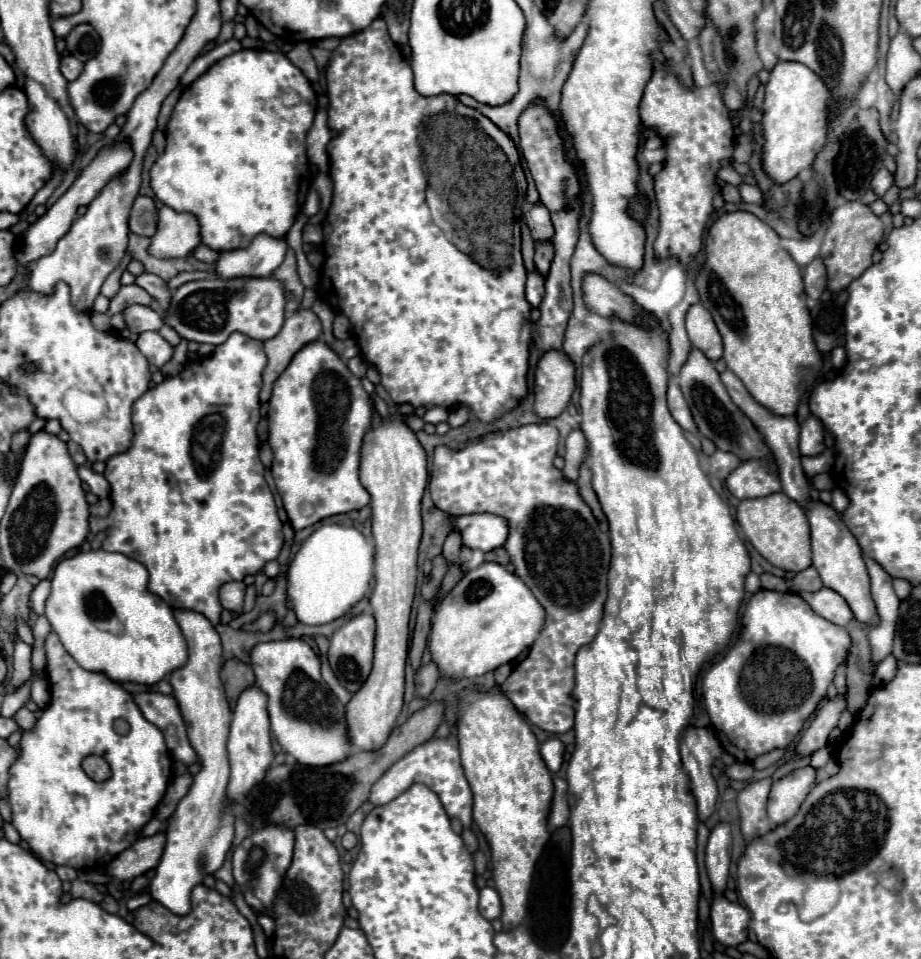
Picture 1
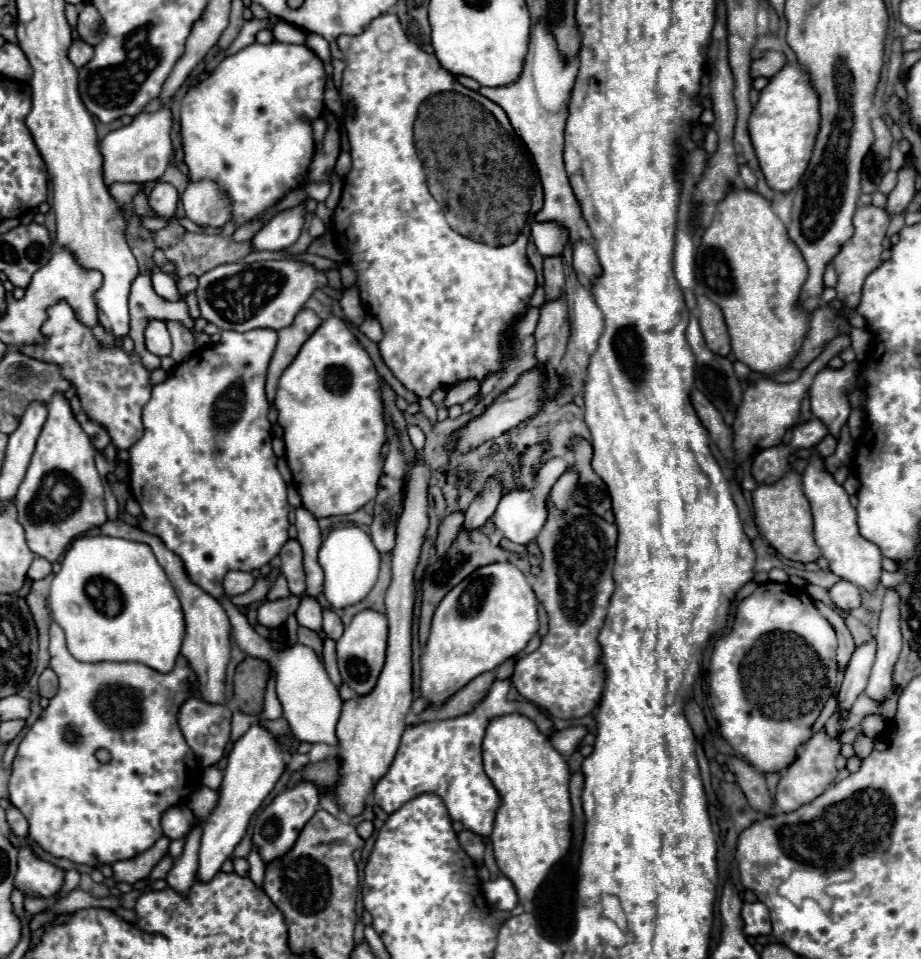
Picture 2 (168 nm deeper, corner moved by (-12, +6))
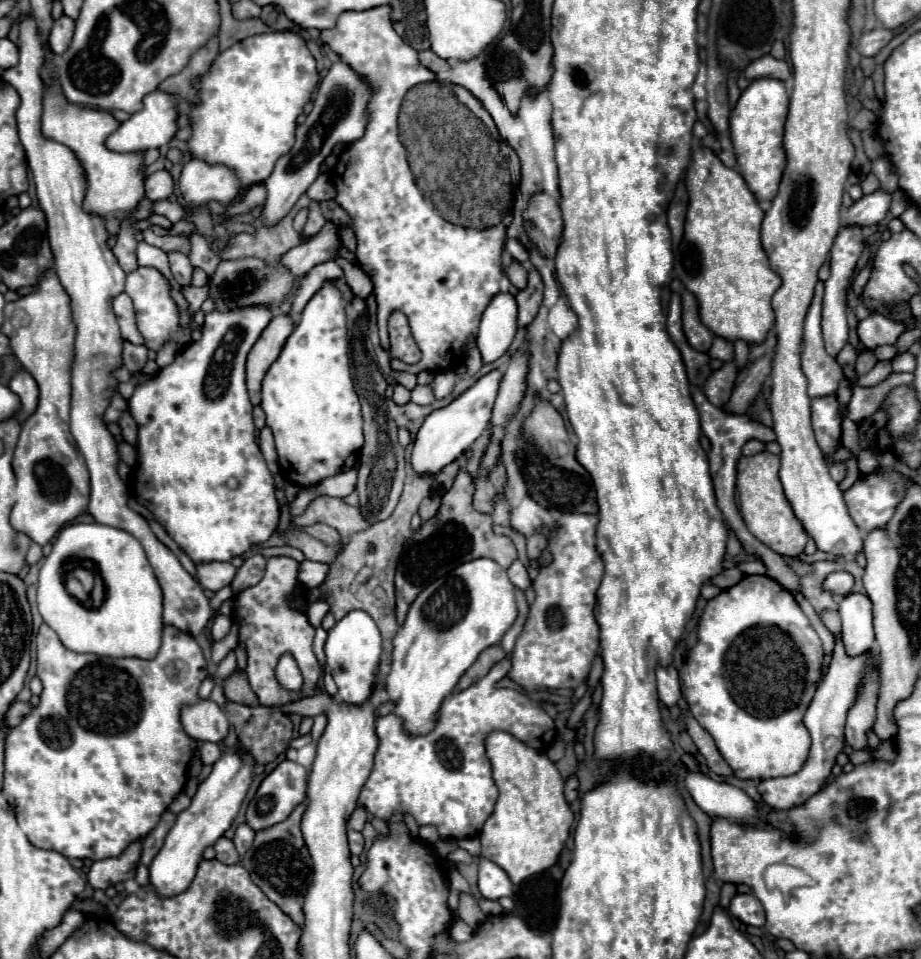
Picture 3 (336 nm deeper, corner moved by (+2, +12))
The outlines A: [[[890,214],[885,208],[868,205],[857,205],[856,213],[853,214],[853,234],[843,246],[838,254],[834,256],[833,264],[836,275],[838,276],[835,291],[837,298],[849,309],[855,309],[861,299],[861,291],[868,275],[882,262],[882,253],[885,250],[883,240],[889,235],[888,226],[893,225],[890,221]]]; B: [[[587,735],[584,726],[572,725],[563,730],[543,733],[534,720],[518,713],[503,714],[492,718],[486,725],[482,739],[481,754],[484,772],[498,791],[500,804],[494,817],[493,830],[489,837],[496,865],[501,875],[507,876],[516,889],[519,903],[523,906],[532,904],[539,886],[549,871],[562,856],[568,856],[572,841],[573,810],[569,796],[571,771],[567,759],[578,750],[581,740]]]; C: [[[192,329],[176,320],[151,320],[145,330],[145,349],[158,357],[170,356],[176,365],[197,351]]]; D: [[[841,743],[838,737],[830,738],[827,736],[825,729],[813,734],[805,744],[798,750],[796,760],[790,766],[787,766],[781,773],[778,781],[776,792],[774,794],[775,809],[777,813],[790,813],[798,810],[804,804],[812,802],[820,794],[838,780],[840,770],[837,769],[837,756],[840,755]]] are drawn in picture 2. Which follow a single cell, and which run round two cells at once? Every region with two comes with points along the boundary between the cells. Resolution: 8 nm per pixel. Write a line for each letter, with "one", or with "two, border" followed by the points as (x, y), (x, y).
A: one
B: two, border (549, 734), (548, 737), (551, 745), (567, 758)
C: two, border (165, 321), (165, 326), (171, 340), (170, 355)
D: one

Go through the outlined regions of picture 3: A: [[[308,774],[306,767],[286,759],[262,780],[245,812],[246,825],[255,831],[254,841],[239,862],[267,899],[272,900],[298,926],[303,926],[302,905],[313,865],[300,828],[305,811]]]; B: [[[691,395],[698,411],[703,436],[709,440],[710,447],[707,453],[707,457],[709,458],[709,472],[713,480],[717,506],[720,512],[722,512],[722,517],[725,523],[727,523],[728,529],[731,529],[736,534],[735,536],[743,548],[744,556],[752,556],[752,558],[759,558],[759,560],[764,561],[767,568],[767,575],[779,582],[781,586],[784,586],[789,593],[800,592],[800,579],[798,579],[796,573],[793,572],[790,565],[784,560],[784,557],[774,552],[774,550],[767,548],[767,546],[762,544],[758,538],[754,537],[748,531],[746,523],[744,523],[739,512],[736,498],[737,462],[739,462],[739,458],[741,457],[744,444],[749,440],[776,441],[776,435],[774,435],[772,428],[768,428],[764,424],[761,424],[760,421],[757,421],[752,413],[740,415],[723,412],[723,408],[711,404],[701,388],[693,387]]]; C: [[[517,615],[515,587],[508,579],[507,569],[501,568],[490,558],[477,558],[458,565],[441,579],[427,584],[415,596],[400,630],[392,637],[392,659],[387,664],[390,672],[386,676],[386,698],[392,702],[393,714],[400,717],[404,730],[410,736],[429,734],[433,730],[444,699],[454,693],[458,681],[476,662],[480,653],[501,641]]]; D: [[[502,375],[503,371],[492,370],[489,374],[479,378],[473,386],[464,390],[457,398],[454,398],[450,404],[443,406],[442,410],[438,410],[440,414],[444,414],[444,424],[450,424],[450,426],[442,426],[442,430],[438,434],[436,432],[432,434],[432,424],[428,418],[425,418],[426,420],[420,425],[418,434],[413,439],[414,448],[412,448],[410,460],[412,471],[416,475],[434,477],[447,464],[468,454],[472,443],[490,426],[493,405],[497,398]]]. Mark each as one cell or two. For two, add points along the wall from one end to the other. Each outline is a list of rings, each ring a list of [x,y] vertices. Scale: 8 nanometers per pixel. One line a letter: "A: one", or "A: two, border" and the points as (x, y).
A: two, border (303, 802), (284, 819), (255, 831)
B: one
C: one
D: one

